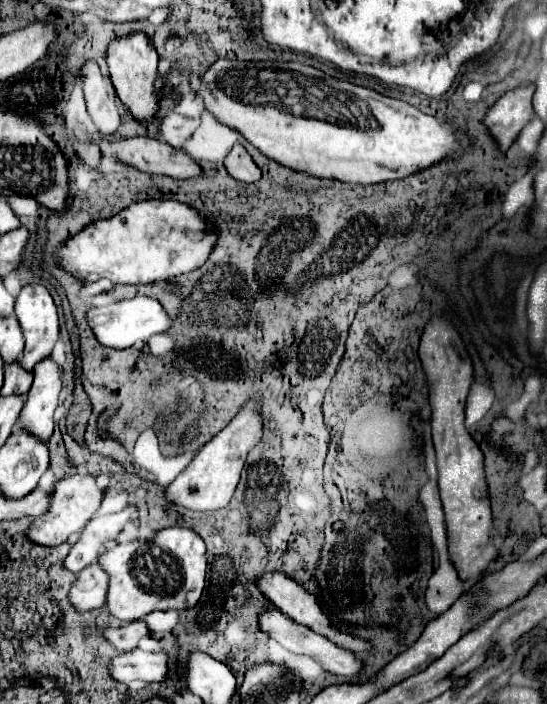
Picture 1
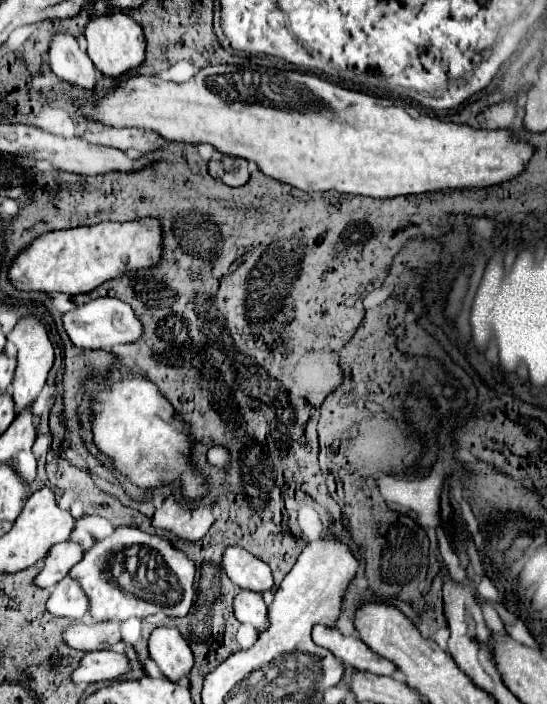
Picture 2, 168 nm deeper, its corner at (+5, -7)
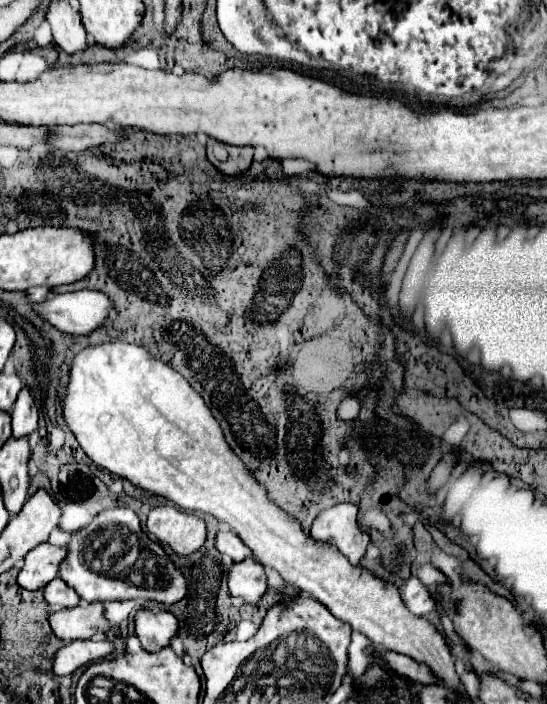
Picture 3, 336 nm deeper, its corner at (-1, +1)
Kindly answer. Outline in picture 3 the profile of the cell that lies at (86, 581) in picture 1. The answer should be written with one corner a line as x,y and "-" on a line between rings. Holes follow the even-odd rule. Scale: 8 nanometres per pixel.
54,578
44,588
44,600
48,602
50,608
72,608
80,604
80,596
76,596
76,592
60,578

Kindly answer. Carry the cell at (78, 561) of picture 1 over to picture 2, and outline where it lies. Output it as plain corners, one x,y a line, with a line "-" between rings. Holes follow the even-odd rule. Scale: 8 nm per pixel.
66,540
66,542
60,542
56,544
46,560
44,560
44,568
42,572
36,576
36,586
40,588
52,588
54,584
58,584
62,578
68,576
70,568
74,564
78,564
84,556
84,548
78,544
78,542
72,542
72,540

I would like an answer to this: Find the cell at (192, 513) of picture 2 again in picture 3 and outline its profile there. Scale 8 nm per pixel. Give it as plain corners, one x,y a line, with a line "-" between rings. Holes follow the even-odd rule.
172,506
152,508
146,528
156,536
156,540
166,542
178,556
190,556
206,540
206,524
200,518

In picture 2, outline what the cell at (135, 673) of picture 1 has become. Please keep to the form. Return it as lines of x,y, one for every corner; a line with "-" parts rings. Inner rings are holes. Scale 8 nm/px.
96,650
96,652
88,652
82,658
80,666
72,674
72,680
80,686
110,682
126,676
130,670
132,668
126,654
118,654
114,650

